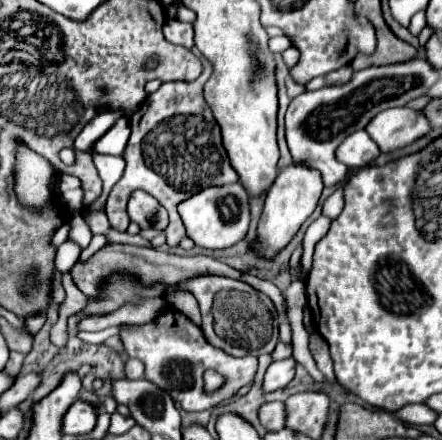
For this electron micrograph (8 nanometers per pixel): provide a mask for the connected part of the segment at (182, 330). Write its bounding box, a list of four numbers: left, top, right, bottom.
[121,309,257,411]

